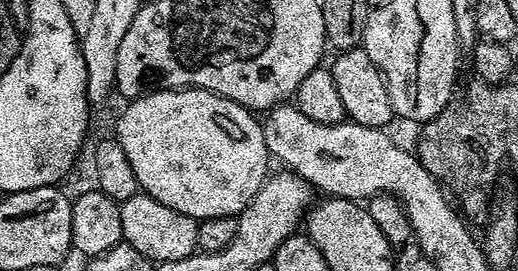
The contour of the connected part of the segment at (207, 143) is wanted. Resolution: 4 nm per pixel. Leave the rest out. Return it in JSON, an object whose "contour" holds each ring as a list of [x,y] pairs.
{"contour":[[[199,87],[147,91],[140,98],[129,100],[125,106],[122,116],[118,119],[118,132],[116,132],[118,144],[124,149],[133,171],[136,172],[139,188],[145,194],[151,195],[156,201],[160,201],[160,205],[168,205],[168,209],[176,209],[176,213],[184,213],[199,221],[212,217],[228,217],[229,215],[237,217],[250,204],[252,197],[256,197],[256,193],[266,182],[268,172],[271,170],[269,167],[270,163],[272,164],[272,156],[269,149],[266,148],[266,138],[262,132],[263,124],[259,120],[258,123],[254,120],[257,119],[255,112],[251,111],[249,107],[242,107],[236,101],[225,99]]]}

